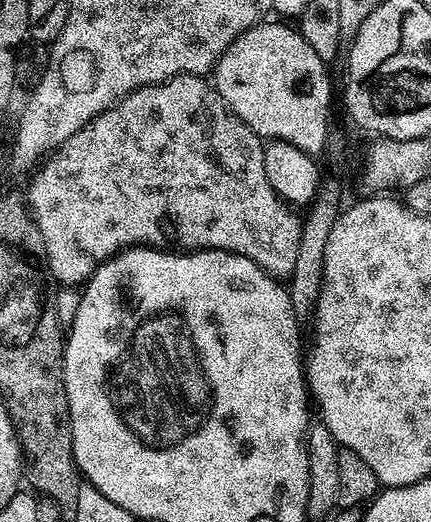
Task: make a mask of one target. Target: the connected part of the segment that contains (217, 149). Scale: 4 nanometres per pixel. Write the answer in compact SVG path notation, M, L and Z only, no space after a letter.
M173 76L170 80L143 86L129 96L124 96L118 104L108 108L106 112L99 113L90 124L83 126L83 130L71 134L71 138L67 138L67 142L63 142L61 147L36 169L37 177L34 178L29 192L27 191L29 211L33 213L33 220L43 234L43 242L47 246L49 271L53 273L54 281L65 286L84 285L104 260L134 246L176 246L181 250L218 248L224 252L234 252L251 258L251 262L255 262L271 276L289 278L295 270L295 258L298 257L303 220L300 215L297 217L293 213L296 211L278 196L271 182L267 182L267 170L263 170L264 153L265 144L262 137L255 135L225 105L216 87L206 77Z

